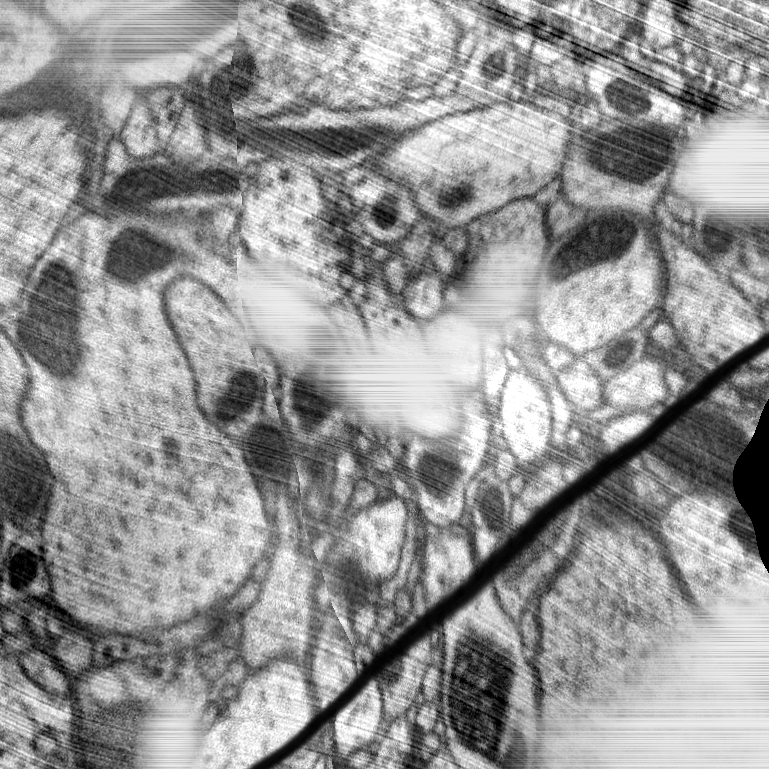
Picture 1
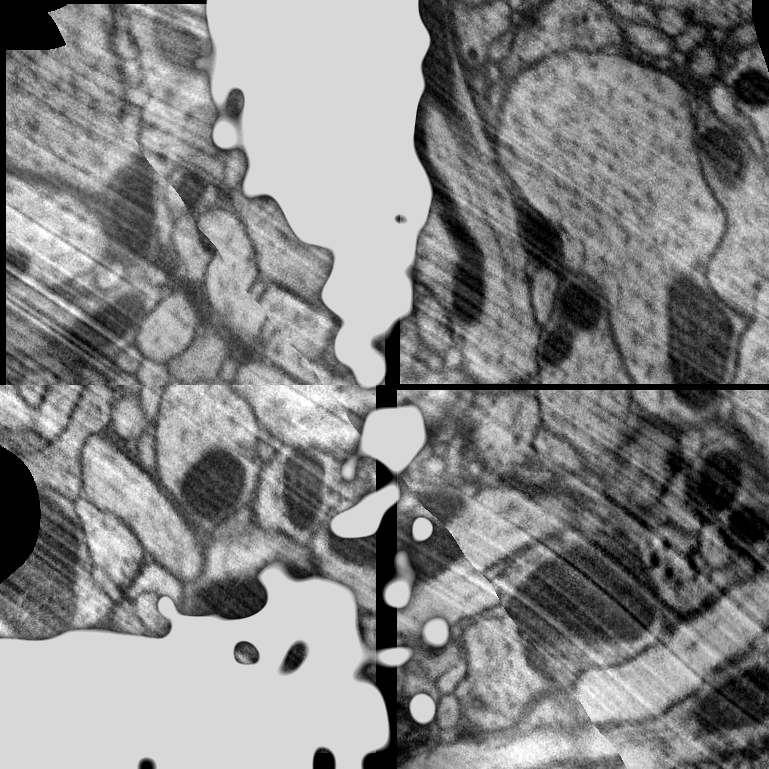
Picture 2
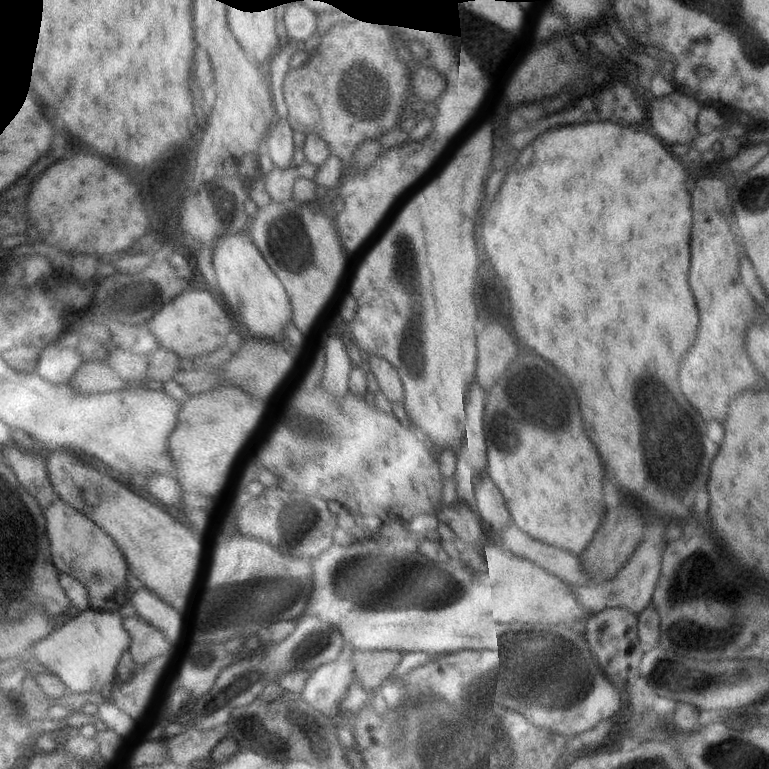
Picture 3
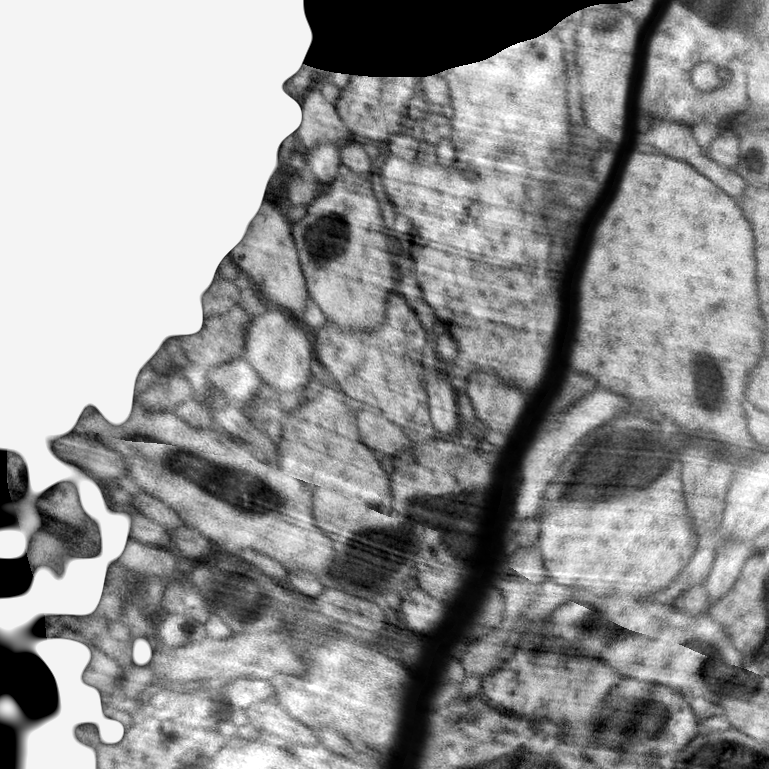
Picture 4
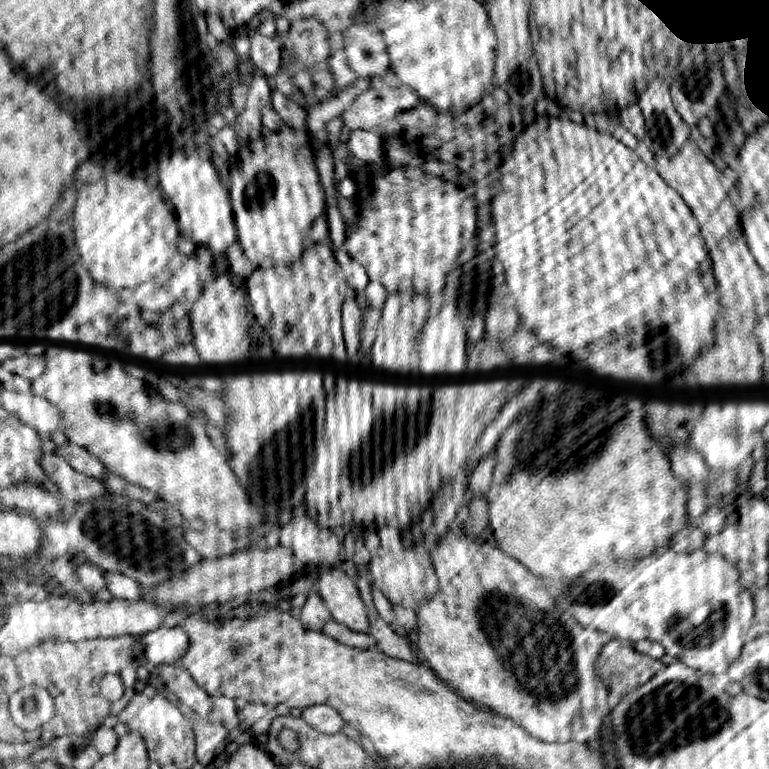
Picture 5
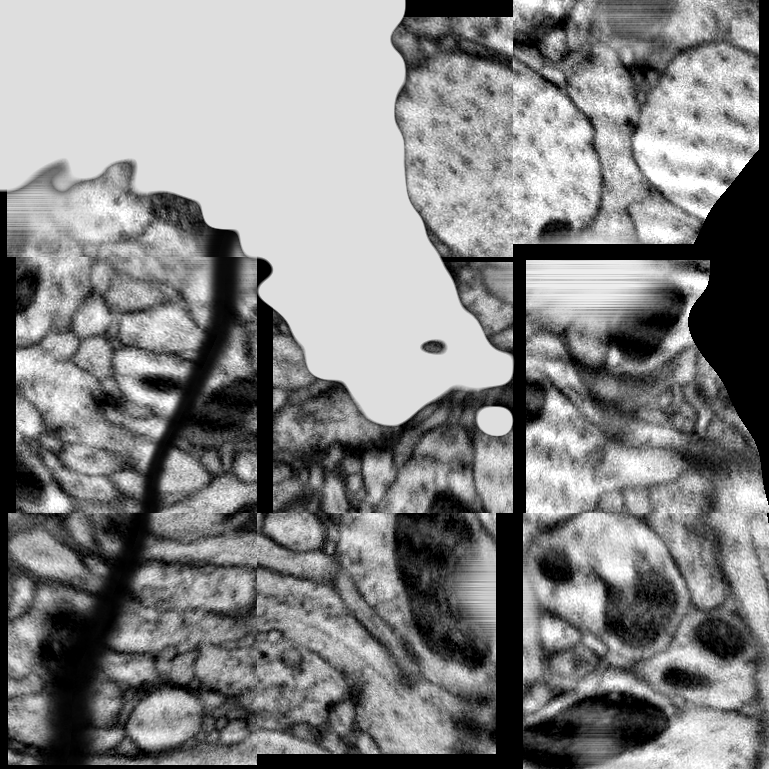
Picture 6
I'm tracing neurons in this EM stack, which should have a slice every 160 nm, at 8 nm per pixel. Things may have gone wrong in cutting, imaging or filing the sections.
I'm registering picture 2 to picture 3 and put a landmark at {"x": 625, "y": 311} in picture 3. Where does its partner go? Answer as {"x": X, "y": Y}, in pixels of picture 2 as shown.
{"x": 651, "y": 216}

